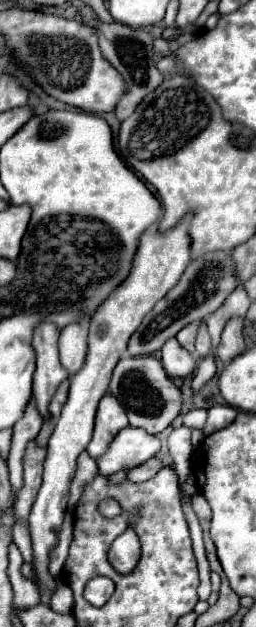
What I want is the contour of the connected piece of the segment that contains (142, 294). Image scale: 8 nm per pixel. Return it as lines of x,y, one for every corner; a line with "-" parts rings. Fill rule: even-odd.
181,220
175,228
167,232
145,232
141,236
137,254
133,258
133,270
129,272
129,278
125,278
123,286
117,286
109,298
105,298
105,304
97,308
97,312
91,318
89,328
89,350
87,358
77,374
69,378
69,398
61,410
61,416
57,420
57,426
49,438
47,444
47,458
45,458
45,472
43,472
43,484
37,494
37,500
29,514
29,530
33,540
33,582
39,588
41,604
49,606
51,596
55,594
57,582
49,574
49,550
57,546
57,530
61,530
61,522
67,510
69,502
69,486
77,468
77,456
87,448
91,436
93,436
93,422
95,412
99,406
99,400
107,394
109,378
113,368
117,366
119,358
127,352
127,342
131,334
139,328
141,320
153,310
153,306
163,298
175,284
177,278
185,272
185,266
189,264
189,222

